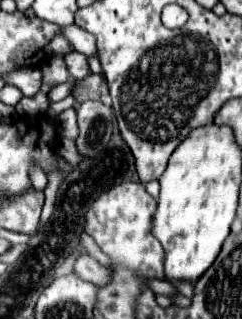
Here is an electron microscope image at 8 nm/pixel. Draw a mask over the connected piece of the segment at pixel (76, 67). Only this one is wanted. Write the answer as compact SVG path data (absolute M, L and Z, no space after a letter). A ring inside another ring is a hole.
M71 51L69 55L65 55L65 63L67 63L67 71L73 79L83 79L85 75L89 75L89 67L87 67L87 57Z

